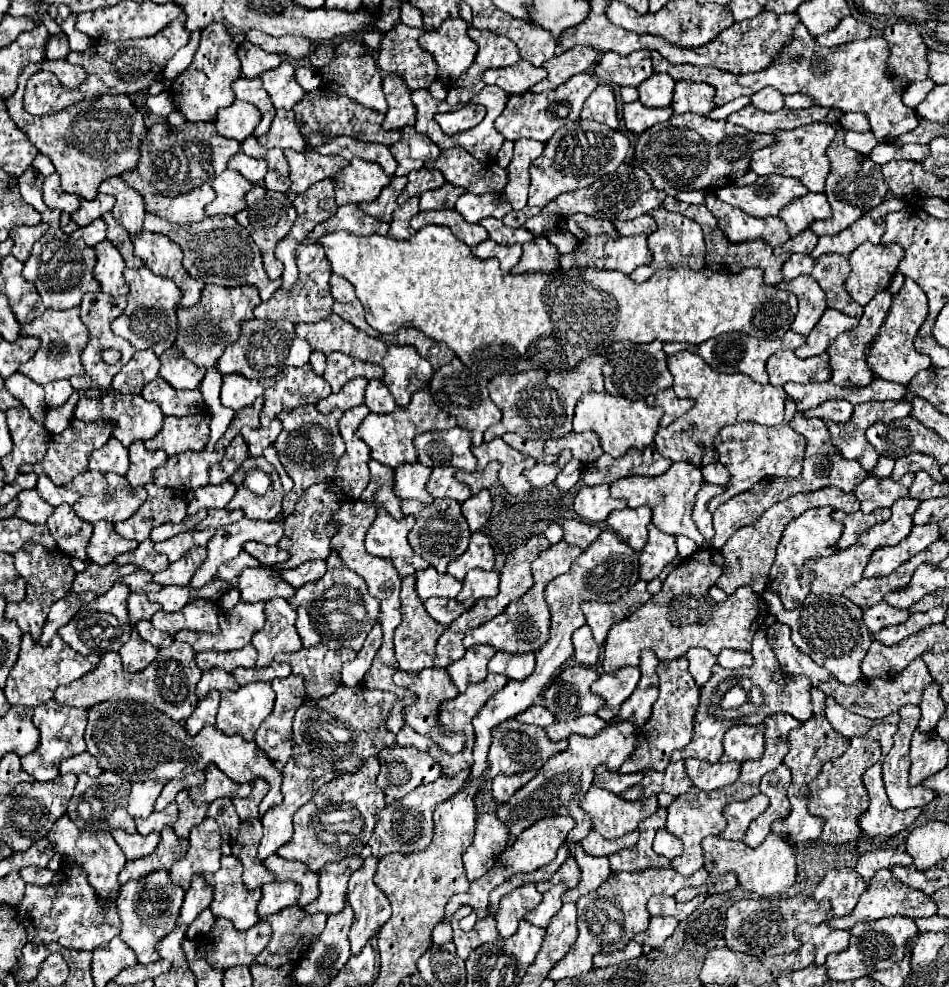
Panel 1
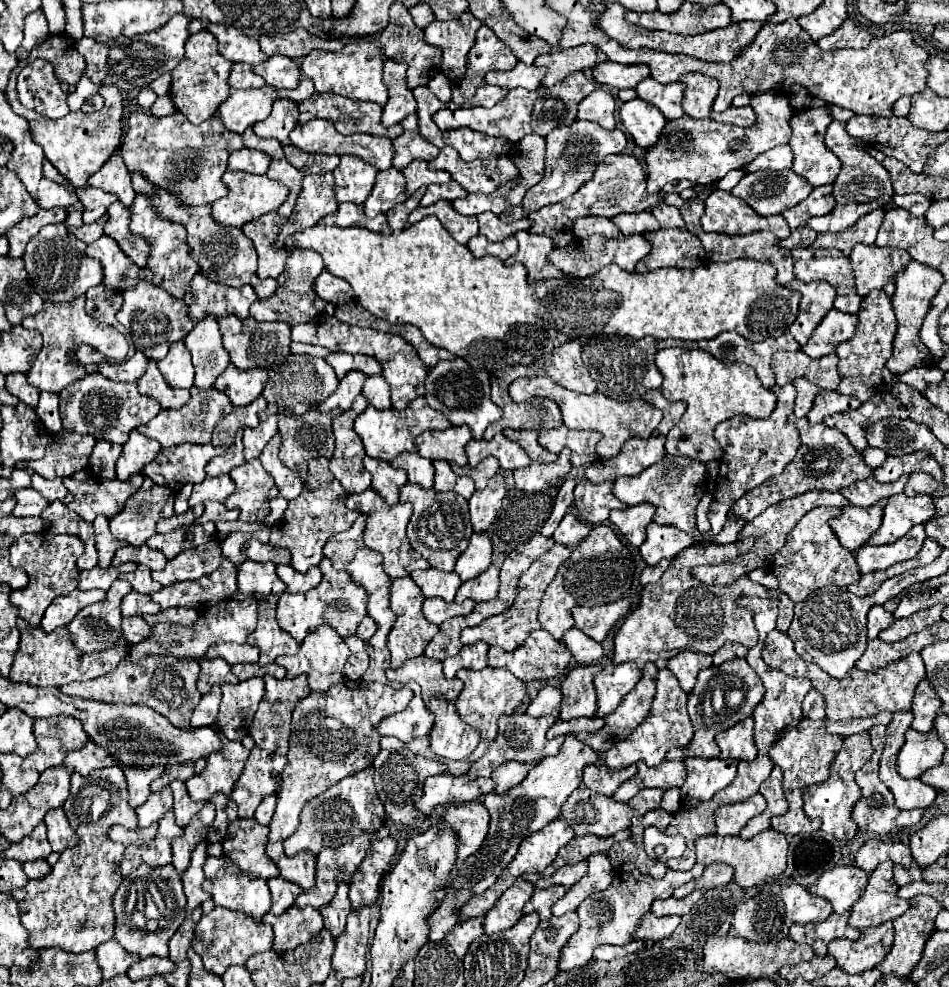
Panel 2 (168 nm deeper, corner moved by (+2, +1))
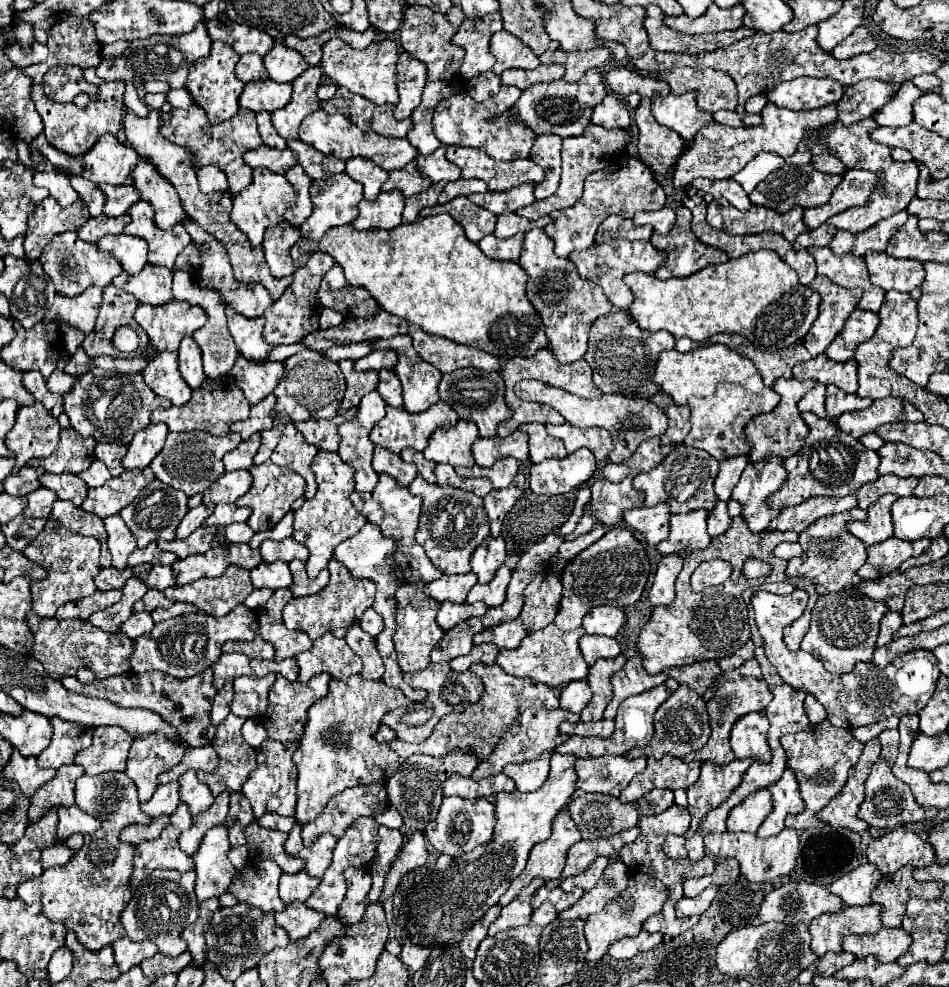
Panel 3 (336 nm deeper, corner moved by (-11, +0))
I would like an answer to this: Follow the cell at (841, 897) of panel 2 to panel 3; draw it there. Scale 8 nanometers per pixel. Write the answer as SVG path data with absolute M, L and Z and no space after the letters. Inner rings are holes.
M865 863L849 873L845 873L843 877L835 879L829 885L829 891L837 897L843 899L845 905L869 905L871 899L871 891L877 887L877 883L881 881L881 873L875 865Z

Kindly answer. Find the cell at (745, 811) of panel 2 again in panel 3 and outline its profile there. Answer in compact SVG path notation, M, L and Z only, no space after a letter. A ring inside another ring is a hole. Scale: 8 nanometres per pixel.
M759 789L757 793L749 795L743 803L739 803L727 819L729 831L745 831L757 833L759 825L769 817L773 811L773 799L767 789Z

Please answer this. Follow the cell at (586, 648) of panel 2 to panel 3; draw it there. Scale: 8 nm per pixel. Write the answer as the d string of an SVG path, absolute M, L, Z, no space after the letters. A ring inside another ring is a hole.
M583 635L579 639L581 653L587 661L587 665L595 665L597 659L607 659L607 657L617 657L619 655L619 643L611 637L603 635Z

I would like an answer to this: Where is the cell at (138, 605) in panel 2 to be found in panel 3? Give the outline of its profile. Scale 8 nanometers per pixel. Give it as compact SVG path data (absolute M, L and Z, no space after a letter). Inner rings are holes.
M149 589L135 605L133 605L133 611L155 611L155 609L159 609L159 607L163 607L163 609L169 609L173 605L173 601L171 599L167 599L161 591L155 591L155 589Z

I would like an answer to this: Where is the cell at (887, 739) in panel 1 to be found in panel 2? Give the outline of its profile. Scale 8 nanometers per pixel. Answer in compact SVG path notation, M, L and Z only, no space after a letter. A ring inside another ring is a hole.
M874 726L870 728L870 738L872 738L872 746L874 746L874 754L872 758L856 772L856 784L860 786L860 800L856 802L854 810L852 810L852 818L858 824L858 828L862 832L874 832L874 834L888 834L912 824L918 824L922 818L922 810L900 810L894 804L894 796L890 794L890 790L884 786L884 782L878 778L878 760L880 754L884 750L884 736L886 736L886 726Z

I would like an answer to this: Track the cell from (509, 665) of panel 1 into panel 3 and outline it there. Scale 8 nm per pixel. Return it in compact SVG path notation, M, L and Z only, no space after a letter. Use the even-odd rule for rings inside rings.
M553 623L527 635L527 639L523 639L523 643L517 649L501 649L497 655L497 665L505 671L511 673L515 677L531 677L535 681L541 681L553 689L559 689L571 681L579 681L587 677L587 663L581 655L579 649L579 639L583 635L583 629L575 629L575 631L559 631Z

